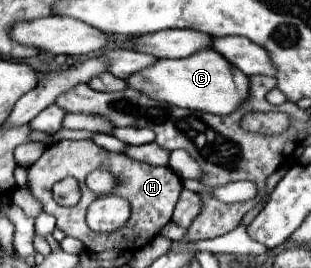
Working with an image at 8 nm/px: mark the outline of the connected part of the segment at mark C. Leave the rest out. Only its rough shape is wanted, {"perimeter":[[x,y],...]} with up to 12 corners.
{"perimeter":[[218,51],[160,59],[128,87],[170,105],[230,115],[250,77]]}

